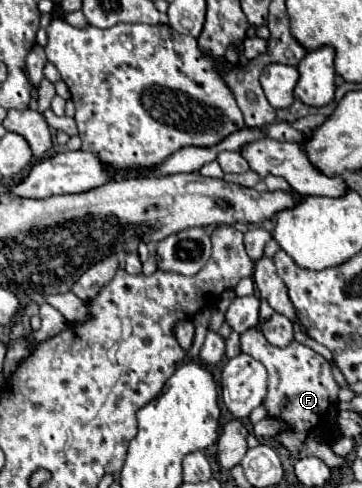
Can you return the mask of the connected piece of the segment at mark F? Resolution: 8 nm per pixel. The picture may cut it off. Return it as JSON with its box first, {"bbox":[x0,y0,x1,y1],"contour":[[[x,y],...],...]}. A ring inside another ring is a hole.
{"bbox":[241,329,345,467],"contour":[[[249,329],[241,333],[241,351],[261,361],[269,373],[269,389],[263,405],[267,407],[269,415],[281,417],[289,423],[289,429],[279,433],[277,441],[281,441],[289,449],[291,457],[301,459],[307,455],[315,455],[323,459],[329,467],[343,467],[345,459],[337,457],[331,451],[331,441],[339,437],[335,427],[339,385],[333,379],[331,365],[327,363],[327,359],[297,341],[291,341],[283,349],[273,347],[271,343],[267,343],[259,329]],[[323,437],[327,439],[327,443],[321,443]]]}

